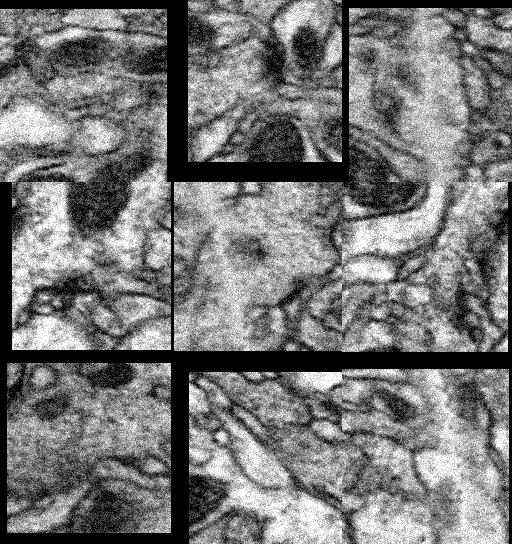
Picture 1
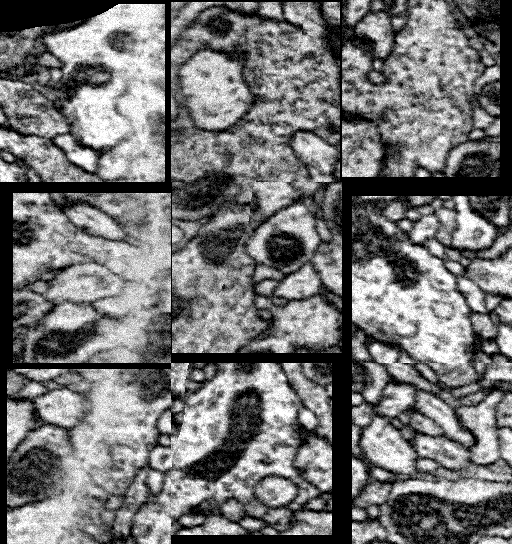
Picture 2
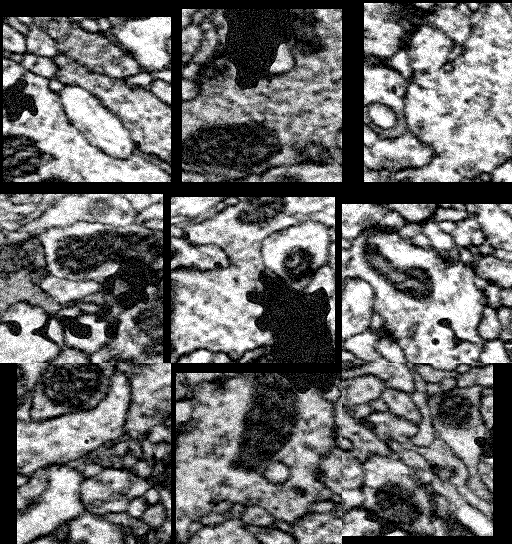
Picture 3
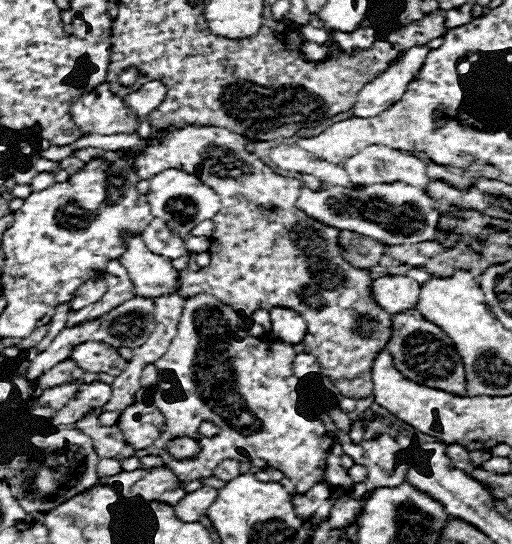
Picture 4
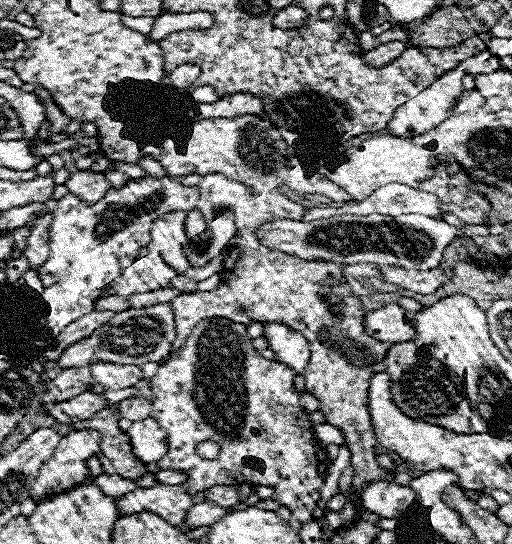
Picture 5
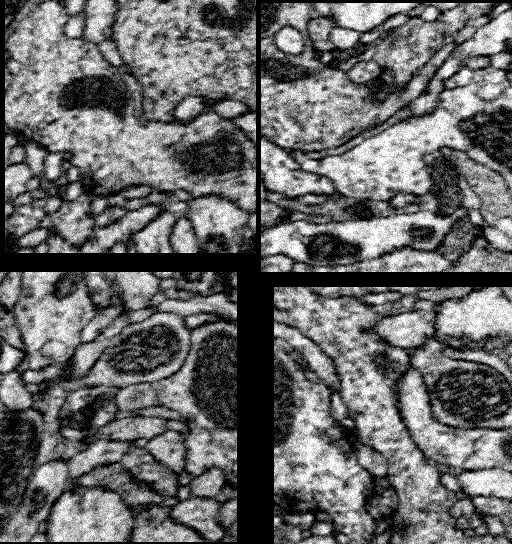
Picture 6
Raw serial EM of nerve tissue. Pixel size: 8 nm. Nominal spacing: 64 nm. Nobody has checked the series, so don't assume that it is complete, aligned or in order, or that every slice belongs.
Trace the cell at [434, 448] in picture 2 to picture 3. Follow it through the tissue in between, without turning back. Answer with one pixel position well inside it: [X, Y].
[387, 427]

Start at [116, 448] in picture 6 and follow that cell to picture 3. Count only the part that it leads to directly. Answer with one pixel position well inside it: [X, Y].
[390, 490]

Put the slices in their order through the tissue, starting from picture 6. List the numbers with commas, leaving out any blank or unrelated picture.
6, 1, 5, 3, 4, 2

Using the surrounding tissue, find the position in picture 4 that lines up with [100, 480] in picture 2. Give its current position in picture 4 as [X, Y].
[363, 386]

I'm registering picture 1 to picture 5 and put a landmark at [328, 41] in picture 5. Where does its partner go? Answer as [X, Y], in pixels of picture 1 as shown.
[37, 405]

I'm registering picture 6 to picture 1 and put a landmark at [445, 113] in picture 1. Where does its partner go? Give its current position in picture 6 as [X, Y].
[36, 316]

